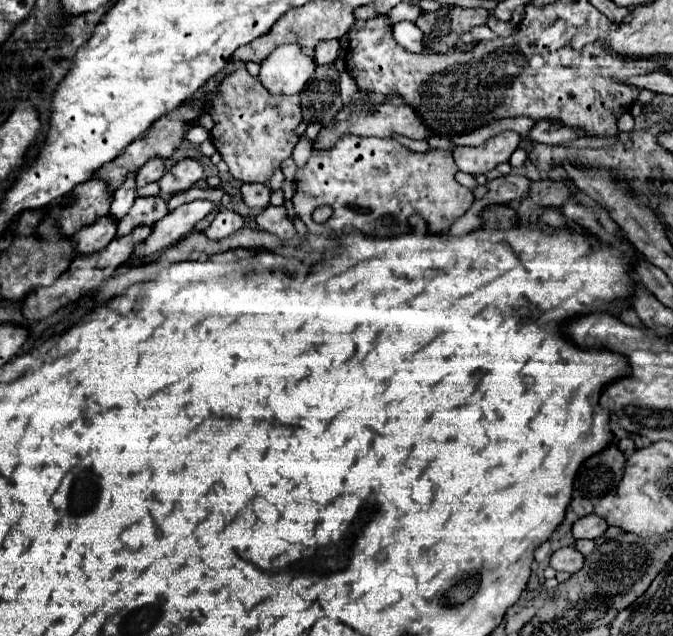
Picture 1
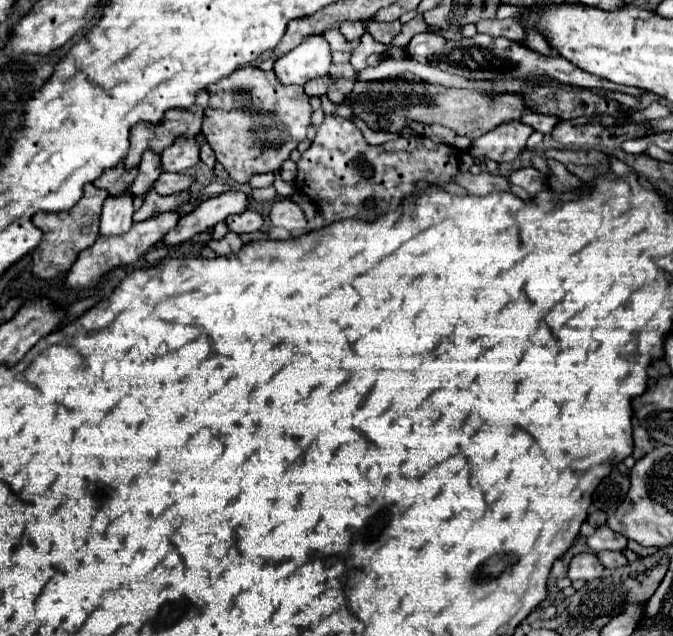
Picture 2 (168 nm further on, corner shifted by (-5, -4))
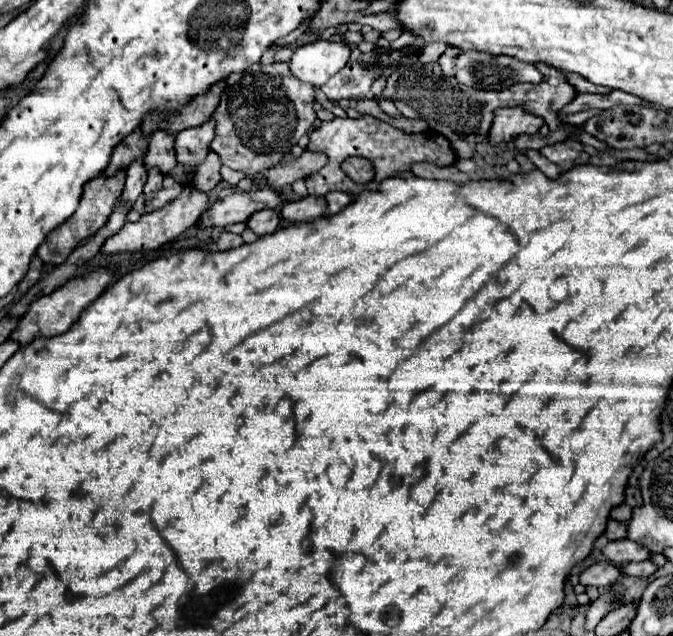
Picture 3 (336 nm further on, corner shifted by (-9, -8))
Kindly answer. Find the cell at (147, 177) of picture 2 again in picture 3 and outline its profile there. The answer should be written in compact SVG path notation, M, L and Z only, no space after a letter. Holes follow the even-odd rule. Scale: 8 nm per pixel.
M155 131L151 135L151 143L149 143L147 155L143 159L145 165L147 165L147 169L151 169L151 167L157 165L161 169L161 173L167 175L177 165L173 141L175 141L175 137L167 135L165 131Z

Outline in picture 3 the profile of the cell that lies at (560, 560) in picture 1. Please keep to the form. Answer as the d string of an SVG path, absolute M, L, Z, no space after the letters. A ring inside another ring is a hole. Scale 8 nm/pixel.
M595 563L589 569L585 569L581 573L579 583L581 585L591 585L591 587L611 587L617 579L621 577L619 567L615 567L613 563Z

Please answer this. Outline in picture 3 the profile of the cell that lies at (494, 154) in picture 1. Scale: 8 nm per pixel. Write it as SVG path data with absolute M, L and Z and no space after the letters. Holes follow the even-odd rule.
M499 107L495 111L495 119L489 131L489 143L503 145L511 143L521 133L535 135L541 125L543 119L525 111L523 107Z

